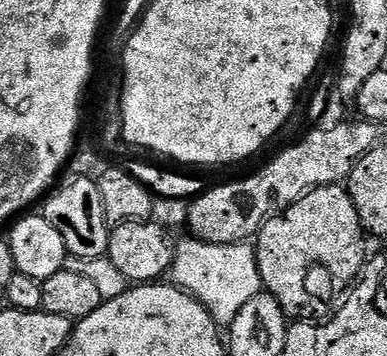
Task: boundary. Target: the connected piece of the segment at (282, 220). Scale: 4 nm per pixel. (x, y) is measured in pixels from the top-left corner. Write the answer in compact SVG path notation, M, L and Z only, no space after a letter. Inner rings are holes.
M336 184L313 189L292 207L271 217L258 233L256 252L265 292L271 293L278 300L287 318L329 318L332 313L330 304L338 296L341 298L359 280L368 260L366 240L368 237L362 228L360 215L350 198L349 188Z

